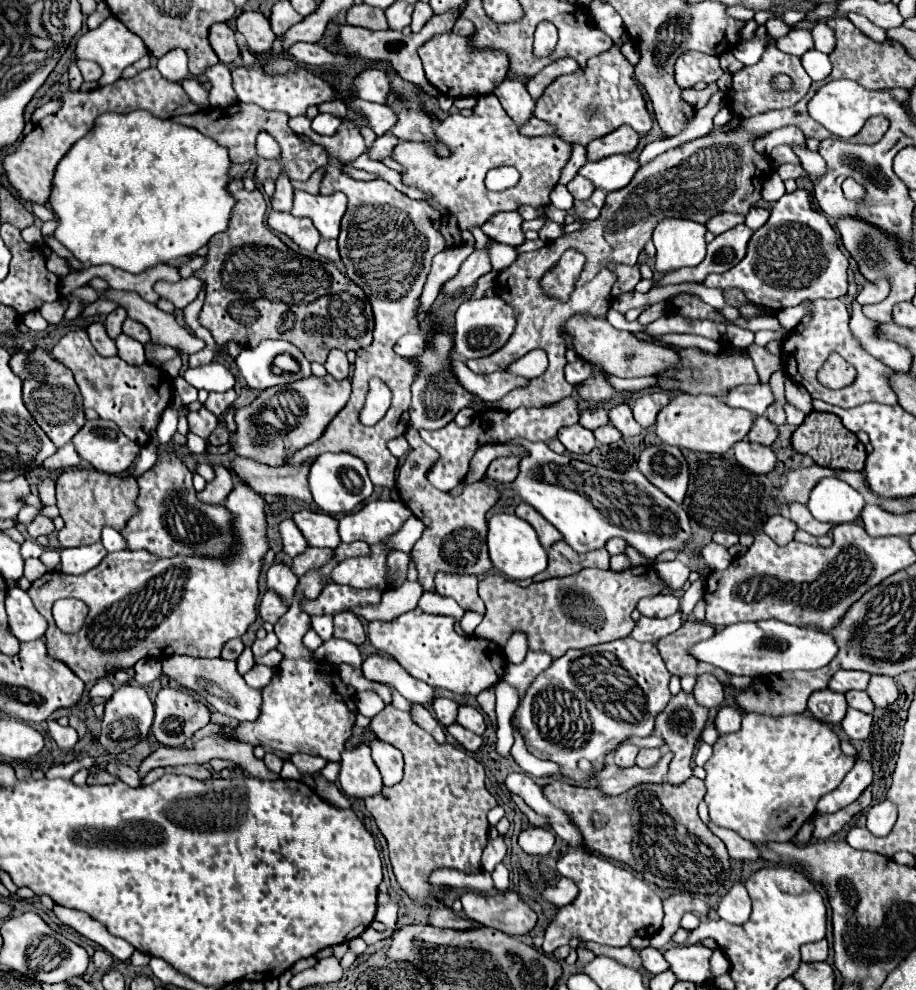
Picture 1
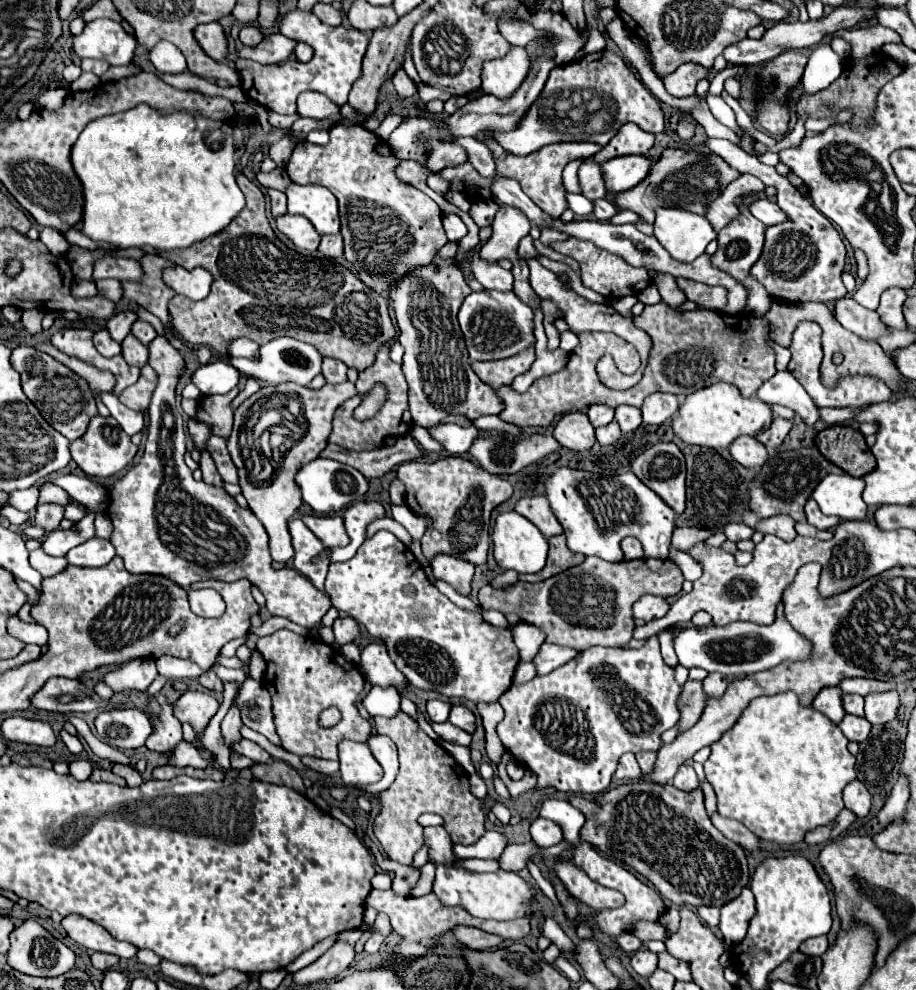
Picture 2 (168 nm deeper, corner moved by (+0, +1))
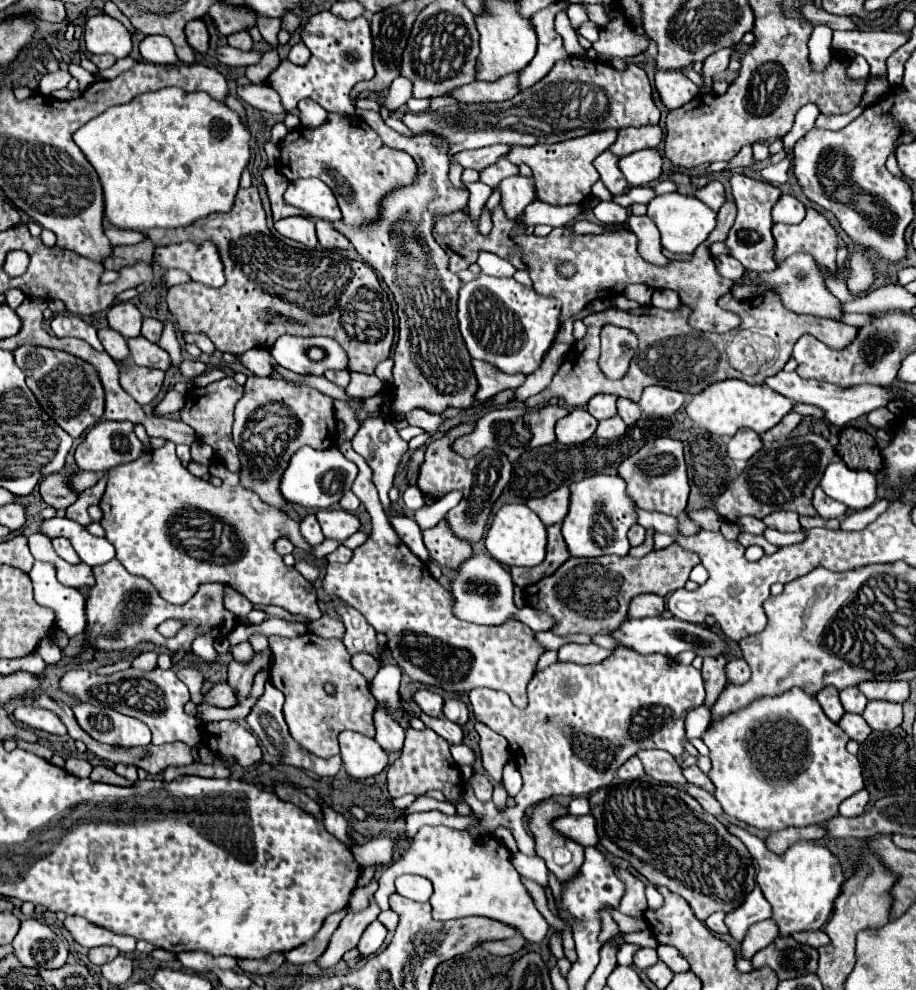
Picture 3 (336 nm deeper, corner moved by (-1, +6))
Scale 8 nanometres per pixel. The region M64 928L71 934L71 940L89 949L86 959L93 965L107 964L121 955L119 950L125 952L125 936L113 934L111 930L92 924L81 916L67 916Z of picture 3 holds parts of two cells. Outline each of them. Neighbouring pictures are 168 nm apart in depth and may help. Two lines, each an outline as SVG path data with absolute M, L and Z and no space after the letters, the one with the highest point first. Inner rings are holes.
M67 916L64 920L64 928L71 934L71 940L81 944L84 948L111 946L125 952L125 936L113 934L111 930L92 924L81 916Z
M99 946L90 948L86 959L93 965L101 966L103 964L107 964L107 962L115 960L115 958L119 955L121 954L118 948L111 946Z

